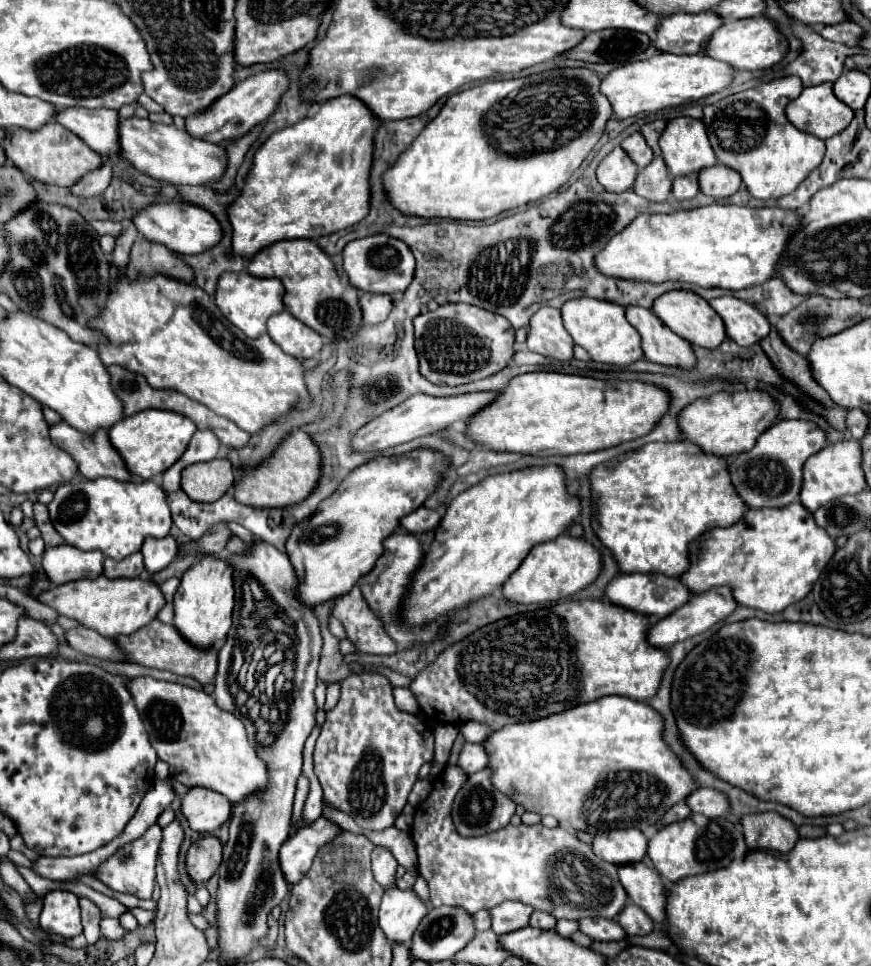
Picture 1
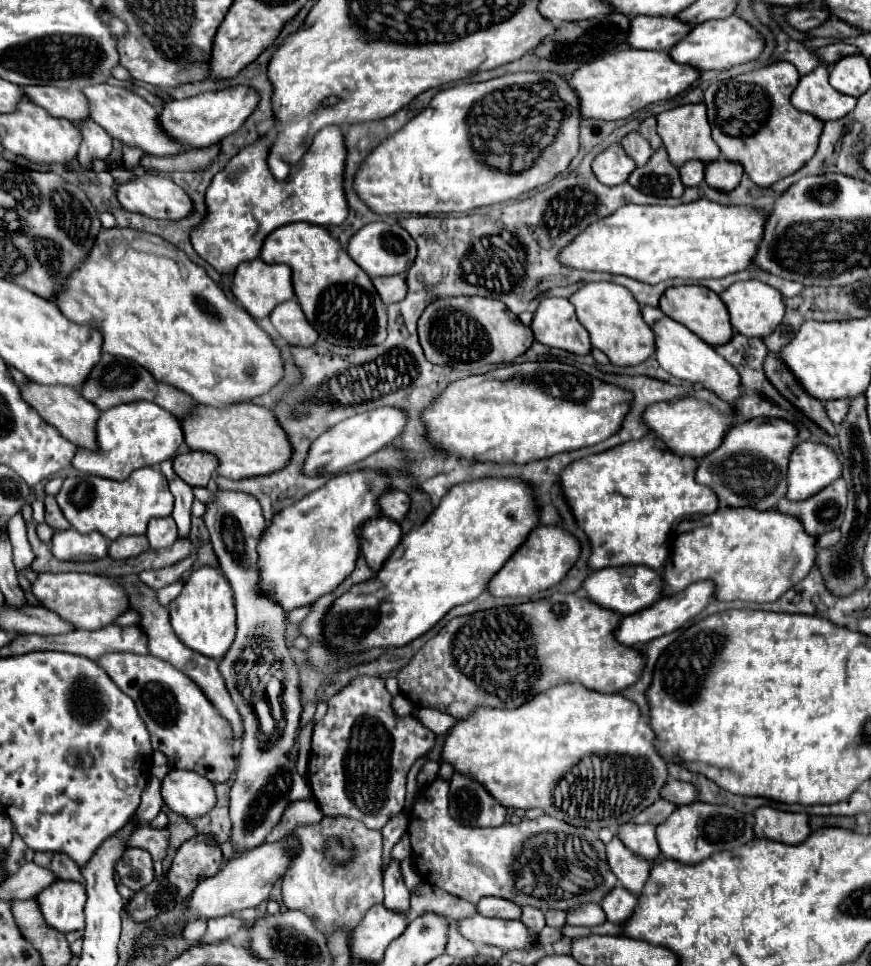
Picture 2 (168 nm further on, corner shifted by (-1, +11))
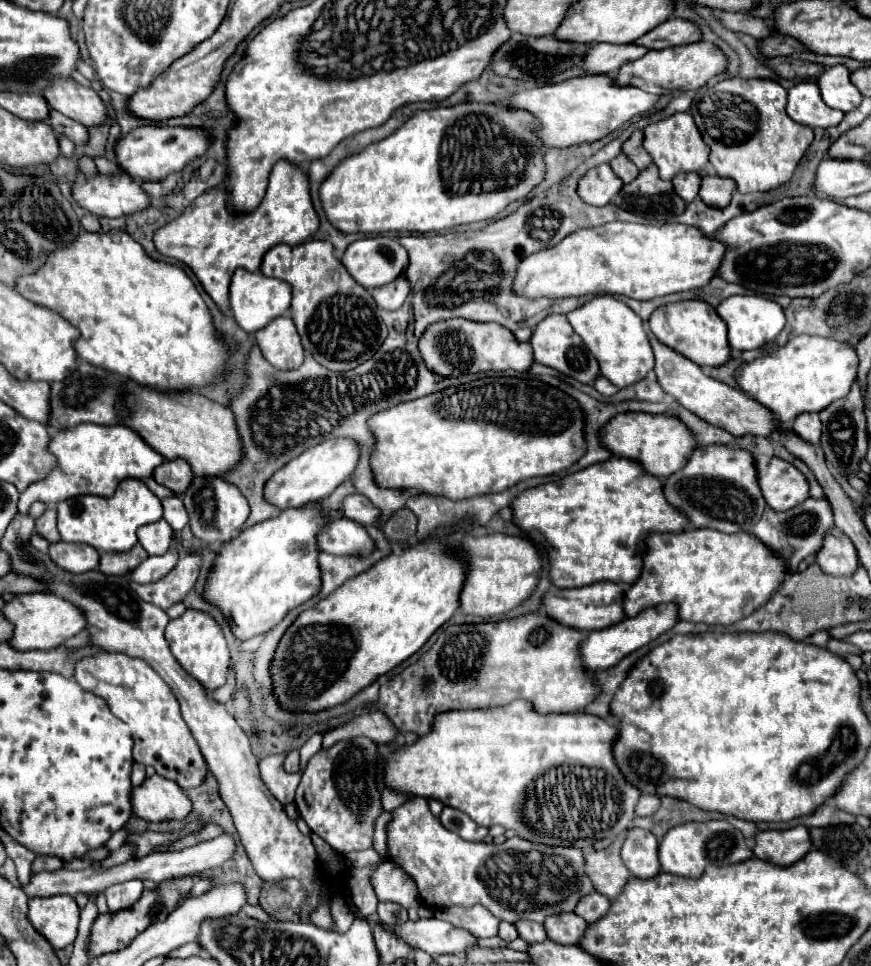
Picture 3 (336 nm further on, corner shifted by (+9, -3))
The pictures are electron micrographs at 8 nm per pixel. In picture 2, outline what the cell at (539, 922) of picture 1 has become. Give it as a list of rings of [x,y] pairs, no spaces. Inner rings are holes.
[[[524,906],[520,920],[522,920],[530,930],[534,930],[534,932],[540,932],[540,930],[546,926],[544,912],[538,910],[538,908],[534,908],[534,906]]]

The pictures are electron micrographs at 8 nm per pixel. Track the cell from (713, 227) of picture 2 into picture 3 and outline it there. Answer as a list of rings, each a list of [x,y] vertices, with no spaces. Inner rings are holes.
[[[610,222],[598,228],[578,230],[566,236],[560,244],[534,252],[524,258],[516,268],[516,280],[512,284],[512,292],[518,296],[536,300],[536,298],[570,298],[570,296],[598,296],[598,294],[616,294],[628,296],[634,300],[654,300],[658,296],[684,292],[692,288],[700,288],[716,276],[716,268],[724,256],[724,244],[716,238],[704,236],[694,226],[684,224],[666,224],[666,226],[650,226],[650,224],[630,224],[630,222]]]

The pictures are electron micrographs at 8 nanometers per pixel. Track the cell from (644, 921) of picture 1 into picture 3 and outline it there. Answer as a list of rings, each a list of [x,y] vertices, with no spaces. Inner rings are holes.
[[[590,892],[588,896],[584,896],[584,900],[580,904],[576,904],[576,914],[582,916],[584,920],[588,920],[588,924],[600,920],[610,908],[610,900],[606,896],[600,896],[598,892]]]

